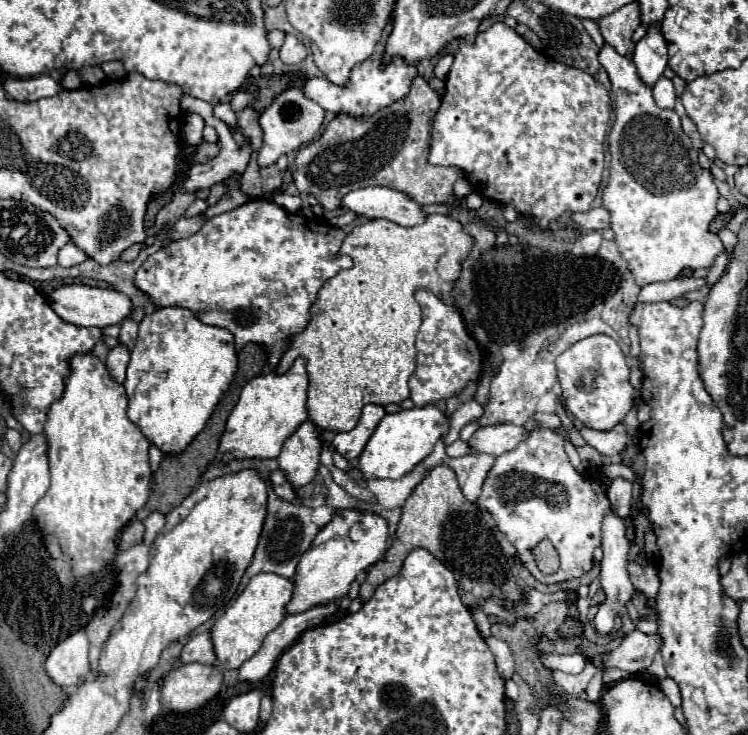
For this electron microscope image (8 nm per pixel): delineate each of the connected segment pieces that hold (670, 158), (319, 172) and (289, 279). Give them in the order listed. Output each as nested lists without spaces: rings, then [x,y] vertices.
[[[604,45],[600,49],[600,63],[612,81],[612,93],[616,97],[614,125],[608,135],[610,145],[610,175],[602,193],[602,205],[610,213],[610,227],[616,233],[616,245],[620,255],[630,263],[634,281],[644,287],[654,281],[676,279],[684,269],[710,267],[716,255],[722,251],[722,241],[716,233],[710,233],[710,221],[718,215],[716,201],[718,189],[710,171],[704,171],[698,163],[698,153],[692,147],[688,135],[680,127],[680,117],[674,109],[660,109],[652,99],[652,89],[638,77],[636,65],[630,57],[620,55],[614,47]]]
[[[416,77],[408,97],[372,117],[354,119],[350,115],[336,115],[318,141],[300,147],[292,173],[298,191],[314,195],[326,211],[336,211],[346,193],[368,185],[404,191],[420,205],[448,203],[454,183],[464,173],[458,167],[436,167],[428,163],[432,121],[438,107],[440,97],[422,77]]]
[[[248,201],[232,211],[214,215],[192,237],[172,241],[168,247],[150,255],[136,273],[136,287],[148,293],[158,307],[182,305],[196,311],[200,321],[232,331],[238,351],[250,341],[266,345],[270,351],[268,361],[274,369],[288,347],[288,337],[306,327],[310,307],[324,281],[340,269],[352,267],[352,259],[340,253],[344,237],[346,233],[338,227],[320,223],[316,231],[316,227],[312,229],[312,223],[302,215],[294,213],[292,219],[292,215],[274,201]]]

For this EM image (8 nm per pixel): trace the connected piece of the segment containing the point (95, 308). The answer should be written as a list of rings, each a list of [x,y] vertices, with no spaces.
[[[62,285],[54,289],[48,295],[48,301],[52,303],[52,309],[68,323],[80,325],[80,327],[108,327],[122,323],[132,313],[130,297],[116,291],[116,289],[102,289],[102,287],[88,287],[88,285]]]

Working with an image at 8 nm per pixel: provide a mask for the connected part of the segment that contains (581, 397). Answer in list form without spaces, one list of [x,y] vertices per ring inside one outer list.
[[[592,335],[576,341],[556,359],[556,367],[566,399],[566,409],[590,429],[612,429],[624,419],[634,399],[640,395],[628,381],[630,367],[622,349],[608,335]]]

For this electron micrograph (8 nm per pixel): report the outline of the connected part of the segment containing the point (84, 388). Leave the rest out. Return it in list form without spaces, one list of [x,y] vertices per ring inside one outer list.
[[[92,353],[74,355],[70,361],[72,373],[66,379],[66,391],[62,399],[52,403],[48,409],[48,421],[44,435],[48,439],[50,459],[50,487],[46,495],[34,507],[34,521],[44,533],[46,549],[50,555],[50,569],[62,585],[74,585],[100,573],[108,563],[116,559],[116,537],[118,531],[134,519],[136,511],[146,505],[150,493],[150,465],[148,465],[148,439],[140,427],[134,425],[128,415],[128,397],[120,383],[116,383],[104,363]]]

